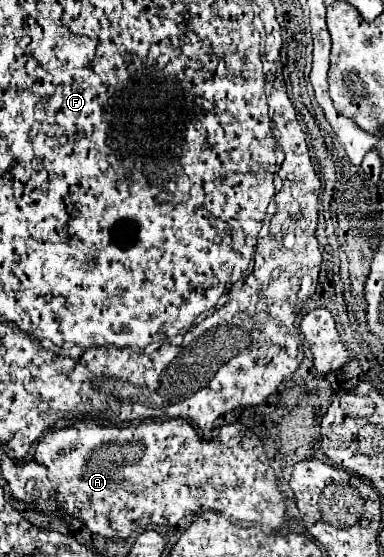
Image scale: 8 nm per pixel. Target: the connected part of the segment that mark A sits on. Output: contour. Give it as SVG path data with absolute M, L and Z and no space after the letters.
M182 420L140 422L138 426L98 426L76 422L62 430L44 434L36 446L34 460L48 470L48 478L58 494L60 514L82 520L92 534L126 540L136 528L146 524L176 526L186 514L202 510L222 512L228 518L280 528L284 522L284 496L278 490L276 474L268 462L262 436L240 420L220 426L216 438L202 438L196 428Z

